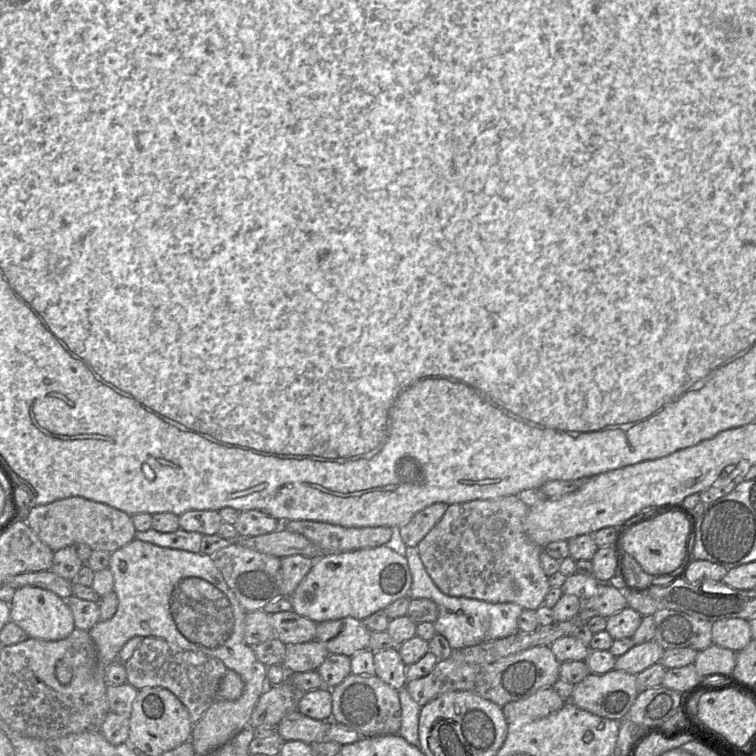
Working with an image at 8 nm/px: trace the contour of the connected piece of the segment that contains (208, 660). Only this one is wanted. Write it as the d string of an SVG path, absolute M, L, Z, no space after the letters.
M153 636L143 638L132 656L124 663L124 668L127 684L136 690L162 687L172 692L188 710L193 725L218 699L219 685L227 671L224 663L218 658L201 652L181 650Z

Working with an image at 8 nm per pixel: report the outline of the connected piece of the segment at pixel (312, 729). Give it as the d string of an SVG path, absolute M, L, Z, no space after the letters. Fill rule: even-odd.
M294 710L279 722L277 733L284 742L302 741L314 744L324 740L328 722L309 718Z

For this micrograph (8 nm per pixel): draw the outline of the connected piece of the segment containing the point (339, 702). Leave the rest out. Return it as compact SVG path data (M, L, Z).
M348 675L331 689L332 721L357 731L362 738L398 734L401 727L401 704L398 691L376 675Z

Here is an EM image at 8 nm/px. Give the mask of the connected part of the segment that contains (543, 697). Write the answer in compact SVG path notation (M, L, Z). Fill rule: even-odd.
M553 687L542 688L532 695L516 701L511 701L502 707L507 722L516 718L540 719L561 709L566 701Z

